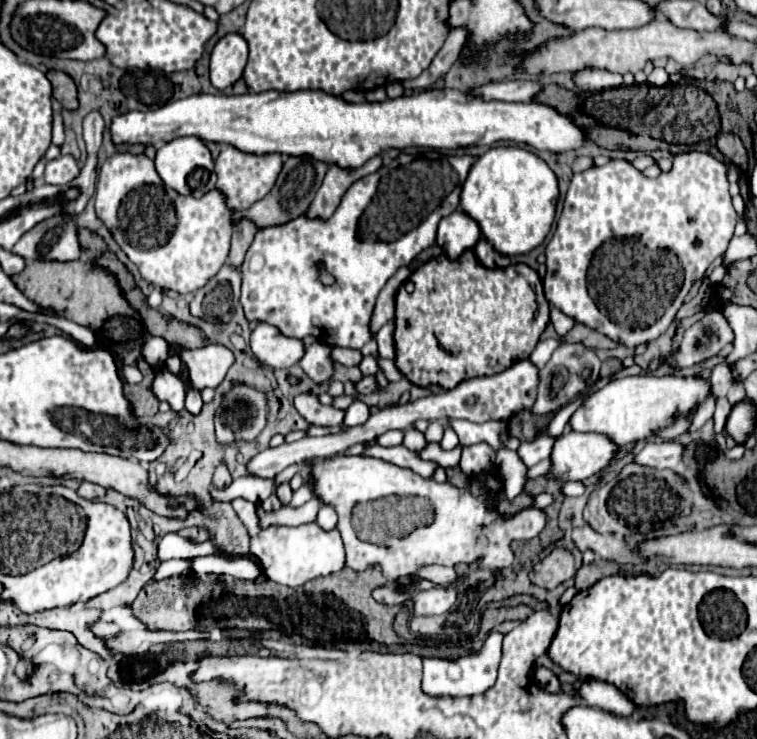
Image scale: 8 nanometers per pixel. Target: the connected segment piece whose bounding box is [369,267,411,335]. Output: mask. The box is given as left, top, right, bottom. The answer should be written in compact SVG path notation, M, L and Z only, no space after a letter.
M401 267L399 271L395 271L395 275L381 289L377 303L375 303L375 309L373 309L373 315L371 315L371 321L369 321L371 335L375 335L387 321L393 319L393 315L395 315L395 291L399 289L399 283L403 283L403 279L407 279L409 273L411 271L407 267Z

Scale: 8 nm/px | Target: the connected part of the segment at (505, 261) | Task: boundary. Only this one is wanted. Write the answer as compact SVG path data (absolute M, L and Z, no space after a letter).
M479 239L475 249L473 249L477 261L487 267L487 269L499 269L499 267L507 267L509 265L509 257L497 253L485 239Z

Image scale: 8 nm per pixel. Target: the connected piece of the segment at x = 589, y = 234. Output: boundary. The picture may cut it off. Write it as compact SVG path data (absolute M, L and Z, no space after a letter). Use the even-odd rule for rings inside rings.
M691 151L691 153L677 155L673 169L671 169L669 173L661 173L657 179L645 177L641 171L637 171L637 169L633 167L633 163L629 163L629 161L625 161L625 159L611 159L611 161L609 161L607 165L603 165L603 167L591 167L591 169L587 169L587 171L575 173L573 179L571 179L571 185L569 185L569 189L567 189L567 195L565 195L565 205L563 205L561 217L559 217L559 221L557 221L557 229L555 229L555 233L553 233L553 239L549 241L549 245L547 245L547 249L545 249L545 255L547 255L547 275L545 275L545 279L543 279L543 287L545 287L545 297L547 297L547 301L549 301L551 305L555 305L559 311L563 311L567 317L575 319L577 323L587 325L587 327L591 327L591 329L595 329L595 331L599 331L599 333L611 337L613 341L617 341L617 343L621 343L621 345L625 345L625 347L637 347L637 345L645 345L645 343L657 339L657 337L659 337L663 331L667 331L667 327L673 323L675 313L677 313L679 307L683 305L683 299L685 299L687 291L691 289L691 285L693 285L699 277L705 275L705 271L709 269L709 265L711 265L717 257L723 255L723 251L727 249L727 245L729 245L729 241L731 241L731 237L733 237L733 229L735 229L735 223L737 223L737 213L735 213L735 209L733 209L731 195L729 195L729 181L727 181L727 177L725 177L727 169L729 169L729 167L727 167L725 163L713 159L711 155ZM661 199L675 199L675 201L679 203L679 217L677 217L679 221L673 221L673 223L667 221L671 215L675 217L675 213L669 213L669 209L665 209L665 205L663 205ZM633 237L637 239L637 245L651 247L651 249L669 249L671 253L675 253L677 259L679 259L679 263L681 263L681 267L683 267L683 271L685 271L685 281L681 281L681 283L671 283L671 287L655 287L655 283L647 283L647 279L639 279L639 283L635 283L635 287L623 287L623 295L619 295L619 291L611 291L611 295L591 295L591 299L589 299L591 283L587 283L587 269L589 269L589 263L591 263L591 259L593 259L593 253L595 253L605 241L609 241L609 239L623 239L623 241L625 241L625 239L633 239ZM635 321L637 321L637 325L639 325L641 321L643 321L643 325L651 325L653 321L655 321L655 323L653 323L651 327L643 327L643 331L619 331L619 327L623 327L623 325L635 327Z

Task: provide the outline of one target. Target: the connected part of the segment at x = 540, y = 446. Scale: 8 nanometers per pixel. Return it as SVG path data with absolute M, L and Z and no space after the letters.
M541 435L537 437L535 441L523 441L517 449L517 455L521 457L521 461L531 467L531 465L537 465L541 459L547 459L549 455L549 445L551 445L551 437L547 435Z

